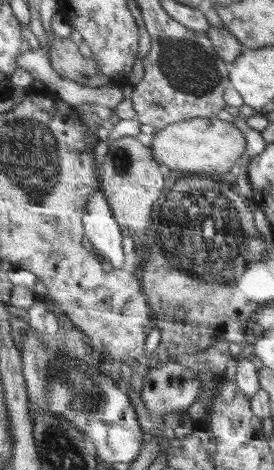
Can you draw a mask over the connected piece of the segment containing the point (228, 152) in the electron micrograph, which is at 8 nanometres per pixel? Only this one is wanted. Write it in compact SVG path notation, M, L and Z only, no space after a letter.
M217 116L207 118L197 117L157 129L151 140L151 154L155 156L155 160L159 160L159 164L164 164L170 173L178 171L187 172L190 170L190 172L206 174L206 176L211 176L211 174L215 173L217 176L222 177L225 172L237 173L241 155L245 151L245 143L247 143L247 140L245 140L243 132L231 122L222 121Z

